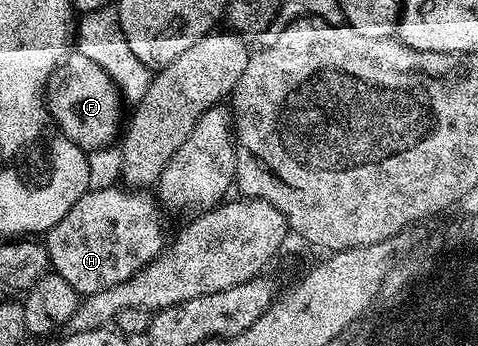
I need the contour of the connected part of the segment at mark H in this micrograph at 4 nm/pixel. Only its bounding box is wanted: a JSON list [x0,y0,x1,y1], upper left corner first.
[44,187,168,295]

